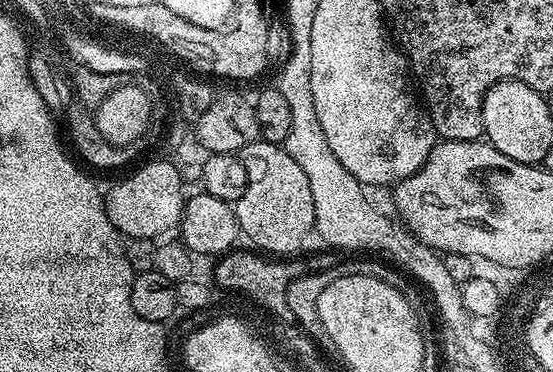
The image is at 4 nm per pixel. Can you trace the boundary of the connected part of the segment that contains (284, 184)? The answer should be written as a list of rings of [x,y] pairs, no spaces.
[[[256,141],[248,144],[239,152],[243,161],[243,169],[247,169],[247,189],[243,189],[243,197],[235,205],[237,226],[240,234],[250,239],[252,246],[258,252],[273,255],[289,255],[297,251],[305,243],[308,235],[314,234],[315,200],[311,197],[311,185],[307,181],[307,173],[287,153],[279,143]]]

